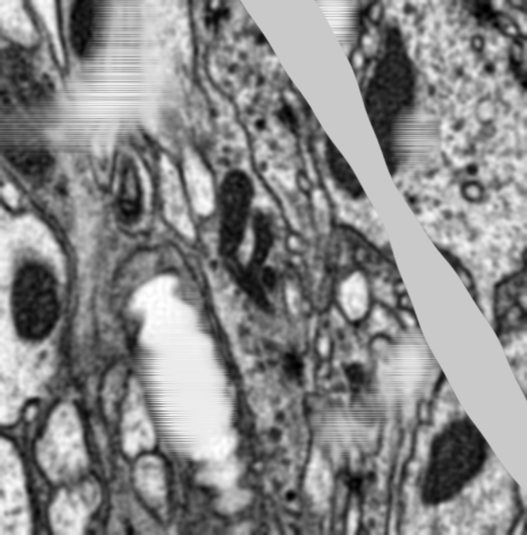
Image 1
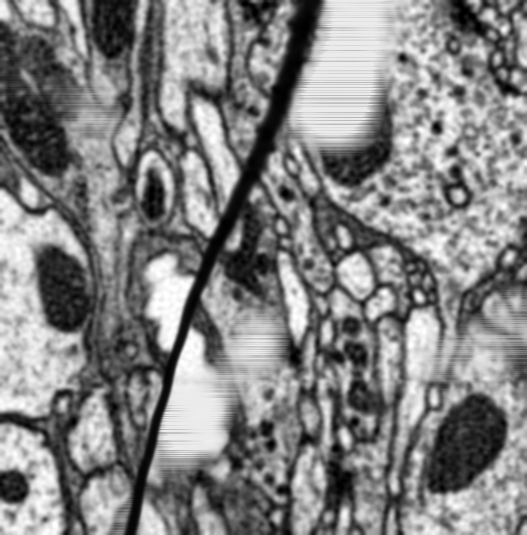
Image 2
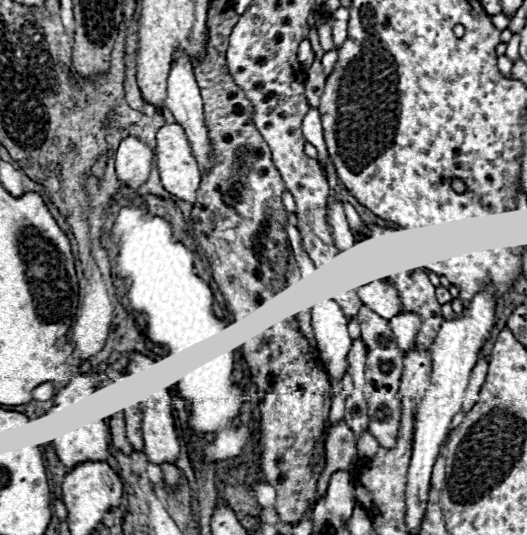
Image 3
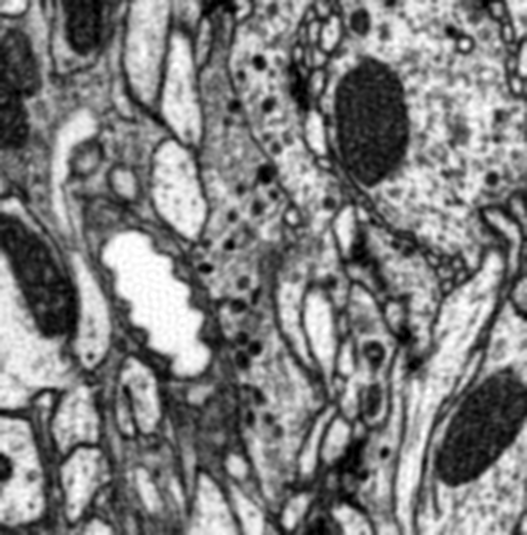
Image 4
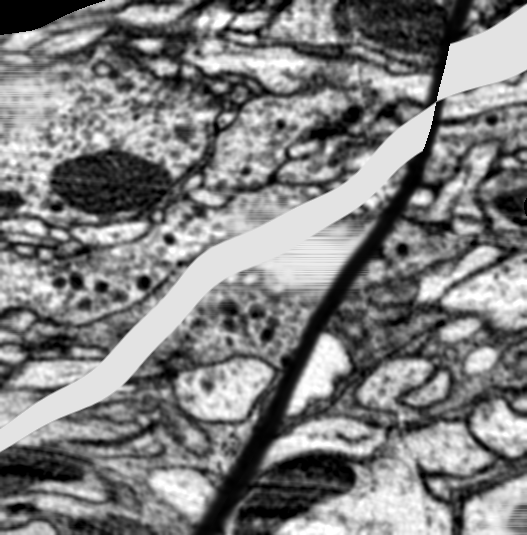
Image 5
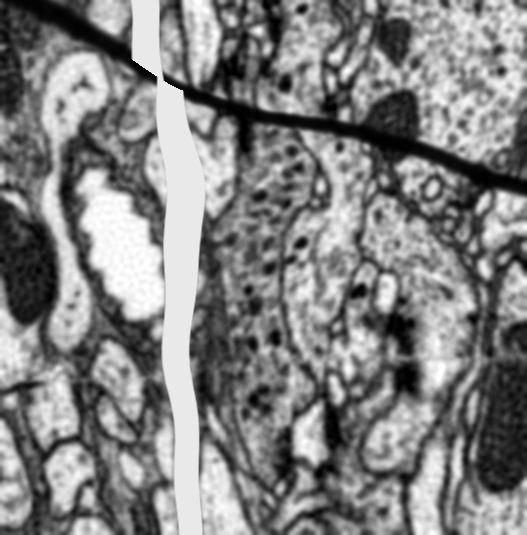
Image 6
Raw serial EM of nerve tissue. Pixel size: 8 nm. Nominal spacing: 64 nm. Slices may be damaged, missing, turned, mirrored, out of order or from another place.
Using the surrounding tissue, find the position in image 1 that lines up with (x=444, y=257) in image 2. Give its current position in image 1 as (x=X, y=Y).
(x=472, y=251)

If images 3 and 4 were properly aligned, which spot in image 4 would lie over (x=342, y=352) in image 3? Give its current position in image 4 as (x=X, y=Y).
(x=331, y=343)

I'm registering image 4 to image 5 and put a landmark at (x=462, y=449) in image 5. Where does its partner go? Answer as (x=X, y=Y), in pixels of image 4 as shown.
(x=71, y=428)

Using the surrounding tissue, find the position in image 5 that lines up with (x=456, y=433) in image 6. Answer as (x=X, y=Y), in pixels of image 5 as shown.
(x=412, y=72)

